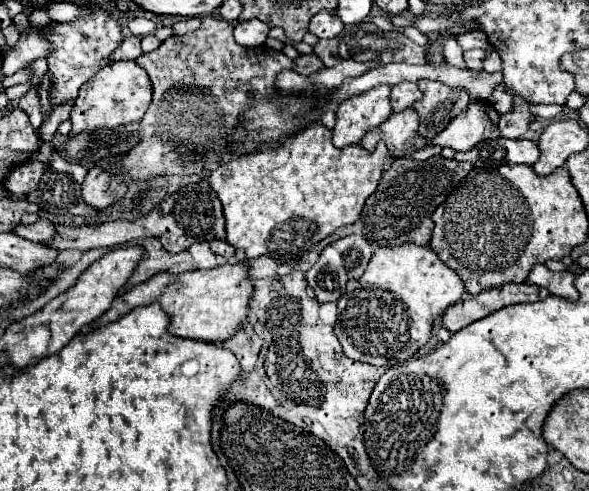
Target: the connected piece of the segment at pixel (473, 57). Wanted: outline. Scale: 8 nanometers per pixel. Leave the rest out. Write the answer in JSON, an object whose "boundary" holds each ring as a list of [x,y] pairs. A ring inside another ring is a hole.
{"boundary":[[[471,49],[471,51],[465,51],[463,57],[465,57],[467,67],[483,67],[485,51],[483,51],[483,49]]]}

